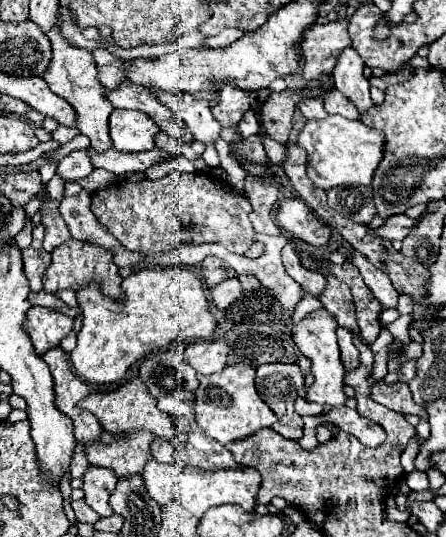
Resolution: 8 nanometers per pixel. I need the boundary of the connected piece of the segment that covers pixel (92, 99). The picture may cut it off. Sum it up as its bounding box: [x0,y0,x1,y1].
[43,27,113,151]

